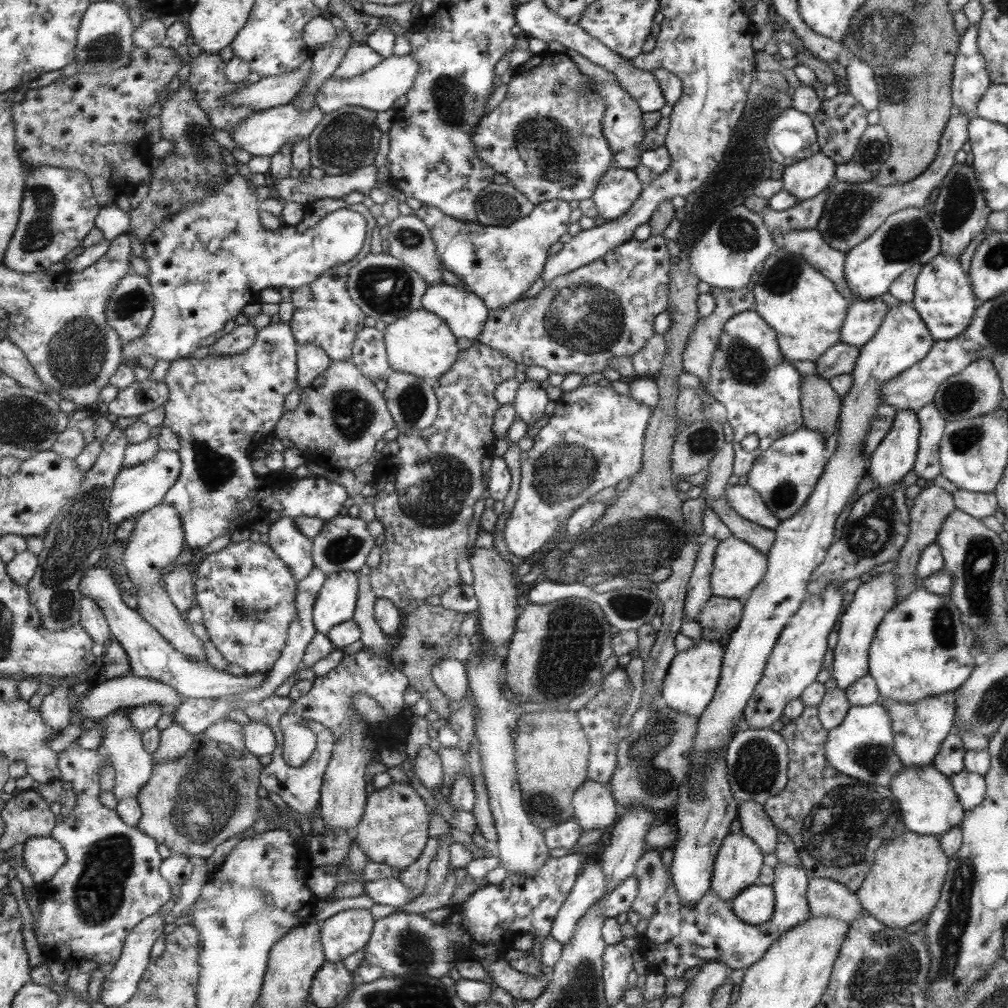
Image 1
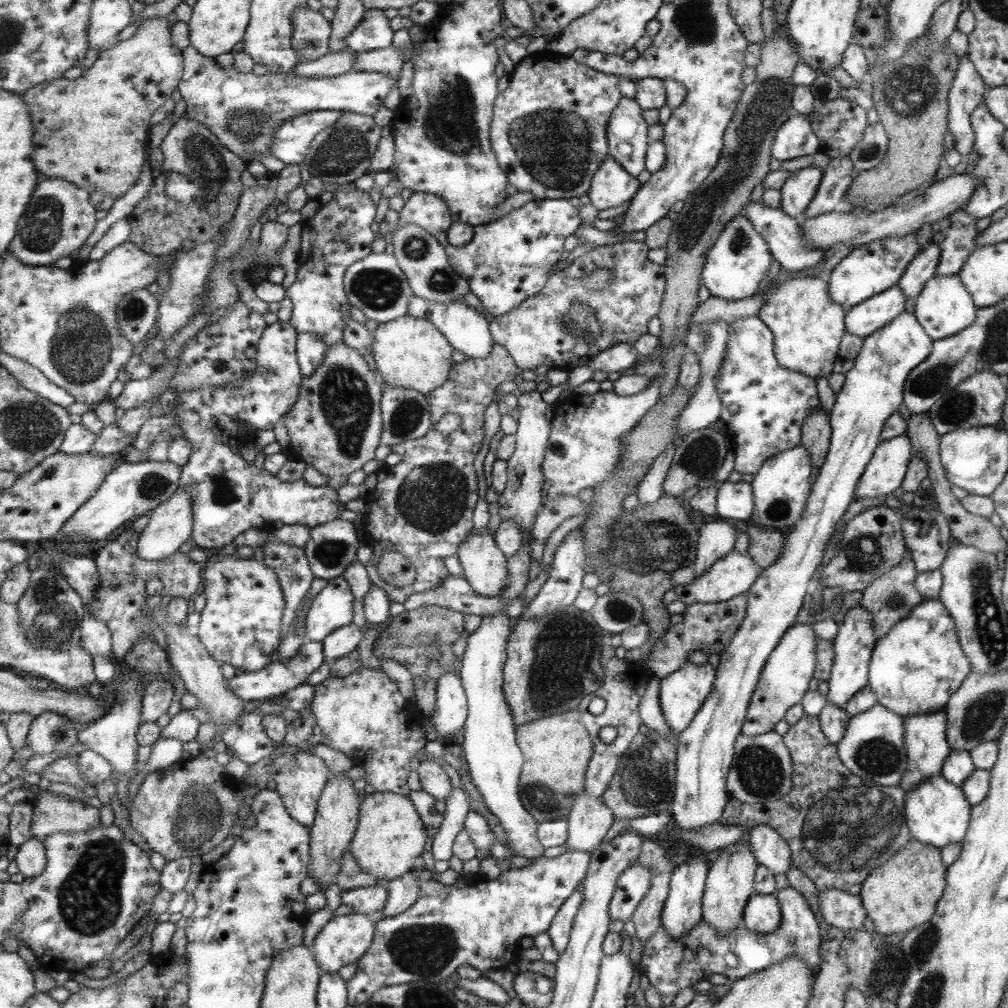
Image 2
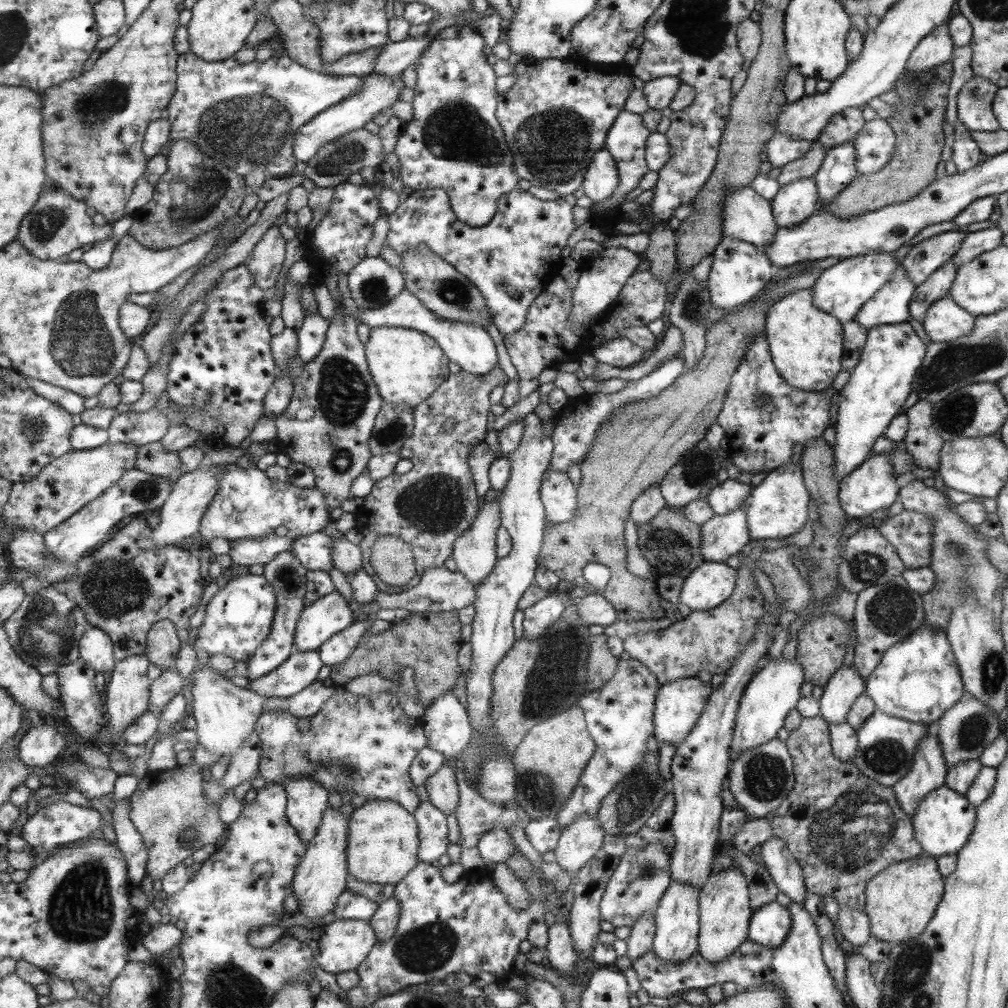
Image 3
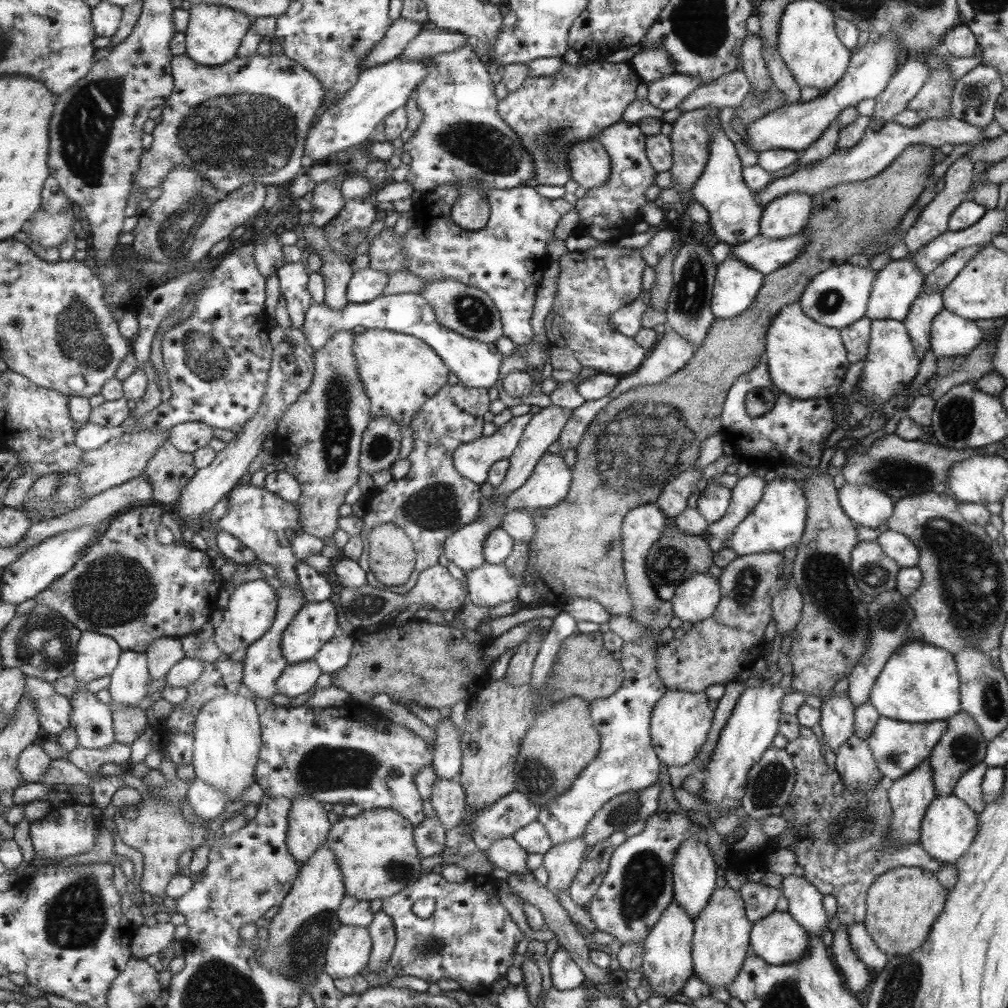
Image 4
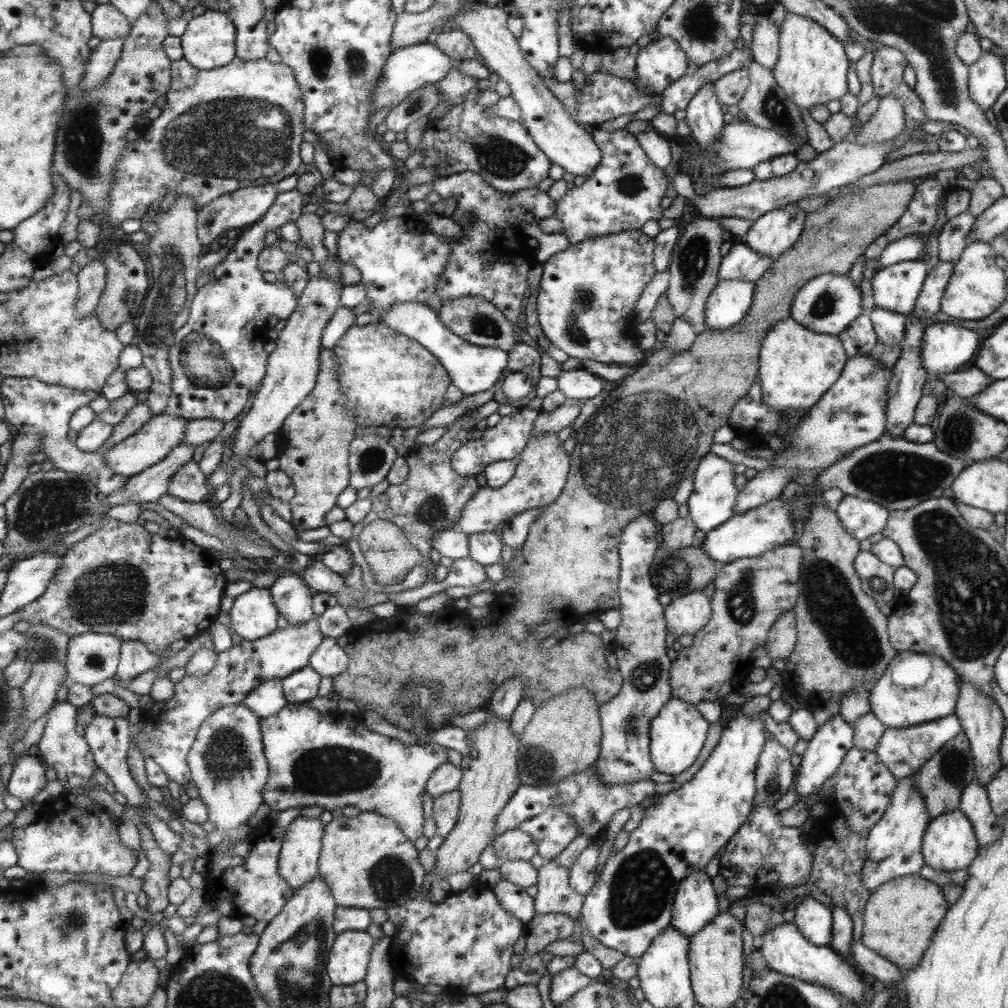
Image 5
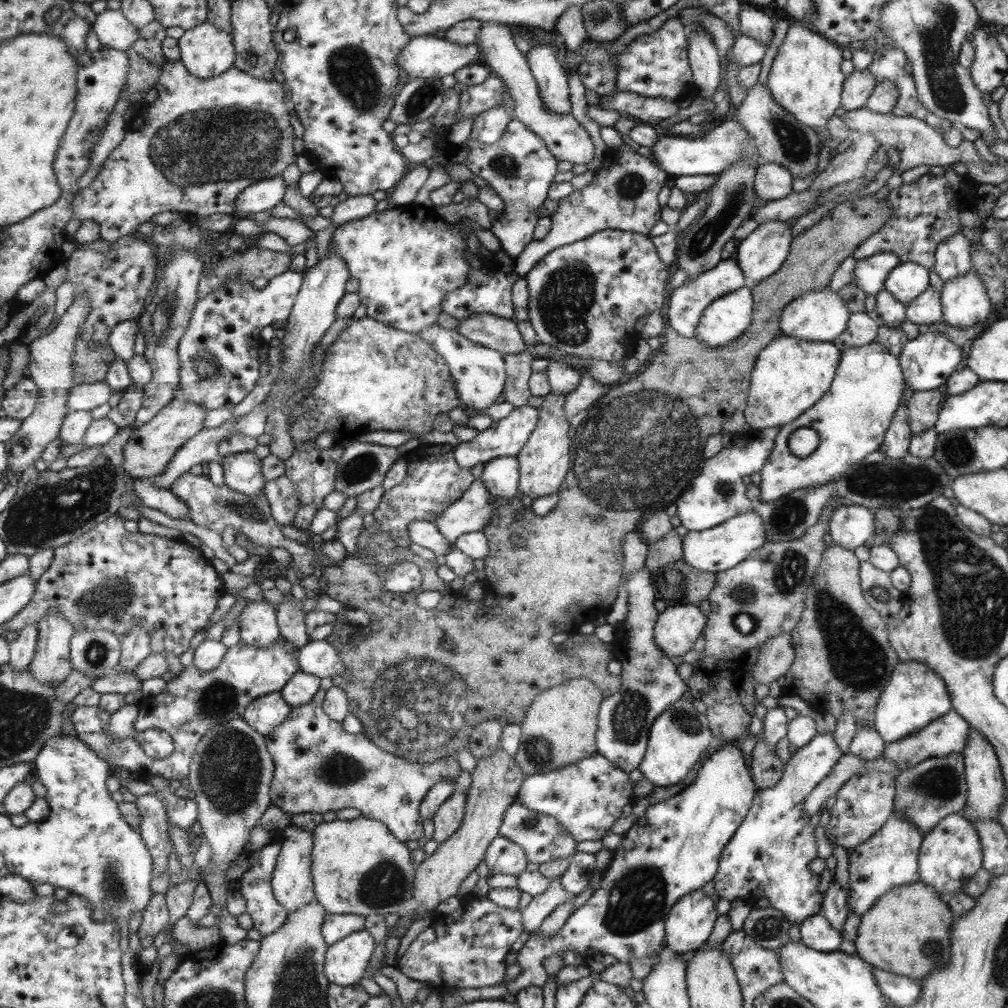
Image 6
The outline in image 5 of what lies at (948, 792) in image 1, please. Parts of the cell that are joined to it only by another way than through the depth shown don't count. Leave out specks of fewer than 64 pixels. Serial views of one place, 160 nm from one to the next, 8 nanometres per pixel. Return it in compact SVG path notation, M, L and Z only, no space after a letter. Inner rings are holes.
M952 809L940 814L928 822L927 832L923 836L922 854L925 862L937 872L967 869L979 852L975 828L963 811Z

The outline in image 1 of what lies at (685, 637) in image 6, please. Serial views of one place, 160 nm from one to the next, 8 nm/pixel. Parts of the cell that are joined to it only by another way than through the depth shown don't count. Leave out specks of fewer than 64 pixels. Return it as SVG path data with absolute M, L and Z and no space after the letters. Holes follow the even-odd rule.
M733 536L718 542L713 560L709 583L710 596L742 600L763 580L767 572L767 556L757 551L752 544Z

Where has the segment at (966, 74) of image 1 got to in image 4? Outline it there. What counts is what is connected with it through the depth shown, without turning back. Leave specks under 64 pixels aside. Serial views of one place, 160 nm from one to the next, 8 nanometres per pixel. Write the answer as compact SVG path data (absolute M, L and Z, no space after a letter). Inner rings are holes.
M964 154L949 164L944 172L943 190L940 193L936 193L931 201L922 208L914 223L902 236L901 241L908 252L906 258L910 258L911 254L917 252L922 246L926 246L929 241L932 241L940 234L942 235L947 230L948 218L951 216L953 210L956 209L956 206L959 206L960 202L968 198L966 194L970 192L973 185L971 181L971 178L973 178L972 165L970 158L967 158Z

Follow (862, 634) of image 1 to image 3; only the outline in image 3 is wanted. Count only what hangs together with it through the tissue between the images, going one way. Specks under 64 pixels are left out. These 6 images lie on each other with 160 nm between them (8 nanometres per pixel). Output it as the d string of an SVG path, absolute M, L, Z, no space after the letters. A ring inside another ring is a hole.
M855 666L840 667L822 687L819 716L829 724L846 722L856 698L864 692L864 681Z

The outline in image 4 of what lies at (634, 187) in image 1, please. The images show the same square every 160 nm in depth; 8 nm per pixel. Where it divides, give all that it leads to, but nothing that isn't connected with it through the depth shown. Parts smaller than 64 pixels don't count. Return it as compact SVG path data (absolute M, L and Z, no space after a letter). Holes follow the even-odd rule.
M591 138L568 148L572 179L588 190L596 189L608 180L611 159L599 140Z

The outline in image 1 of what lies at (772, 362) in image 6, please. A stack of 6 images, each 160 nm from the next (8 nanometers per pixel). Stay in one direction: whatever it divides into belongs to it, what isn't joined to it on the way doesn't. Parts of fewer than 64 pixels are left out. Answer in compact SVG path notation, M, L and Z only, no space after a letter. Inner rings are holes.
M779 248L775 255L767 257L759 268L751 285L751 295L754 299L753 310L776 331L776 341L779 343L780 353L790 364L797 360L814 362L825 350L840 341L840 330L844 324L849 302L831 280L821 275L821 272L813 266L809 266L804 258L787 254L782 248Z

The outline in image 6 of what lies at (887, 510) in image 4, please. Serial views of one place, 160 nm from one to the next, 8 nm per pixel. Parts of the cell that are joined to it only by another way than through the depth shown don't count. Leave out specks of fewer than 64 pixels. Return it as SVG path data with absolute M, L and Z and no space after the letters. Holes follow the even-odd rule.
M839 506L839 509L833 511L828 523L832 543L849 551L864 546L865 541L876 532L877 515L879 513L863 506Z

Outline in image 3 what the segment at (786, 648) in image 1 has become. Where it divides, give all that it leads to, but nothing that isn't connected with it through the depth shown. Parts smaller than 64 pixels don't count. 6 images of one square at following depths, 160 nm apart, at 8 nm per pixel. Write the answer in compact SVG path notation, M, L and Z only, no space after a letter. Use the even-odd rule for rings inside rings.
M767 656L767 660L767 665L753 674L751 680L745 685L743 696L740 698L735 726L732 730L730 765L737 755L776 738L777 730L784 725L787 713L792 708L796 708L797 701L801 698L799 688L804 682L803 665L795 658L786 661L781 657L778 661L773 661Z

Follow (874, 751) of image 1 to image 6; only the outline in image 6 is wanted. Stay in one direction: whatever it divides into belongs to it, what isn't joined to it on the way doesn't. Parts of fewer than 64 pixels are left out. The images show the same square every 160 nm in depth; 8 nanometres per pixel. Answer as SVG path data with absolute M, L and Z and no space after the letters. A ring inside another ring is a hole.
M951 708L943 717L936 718L935 721L924 726L923 729L918 730L915 734L910 734L897 742L885 742L881 757L885 757L901 770L911 768L921 761L933 757L947 757L953 754L962 755L965 746L968 744L969 731L968 722L965 722L965 719L961 718L961 715Z

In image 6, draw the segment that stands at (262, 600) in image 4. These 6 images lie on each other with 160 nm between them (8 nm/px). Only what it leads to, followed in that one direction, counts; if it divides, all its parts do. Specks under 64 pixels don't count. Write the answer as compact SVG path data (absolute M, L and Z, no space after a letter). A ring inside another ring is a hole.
M248 601L240 614L241 639L245 644L269 648L281 641L277 610L269 602Z

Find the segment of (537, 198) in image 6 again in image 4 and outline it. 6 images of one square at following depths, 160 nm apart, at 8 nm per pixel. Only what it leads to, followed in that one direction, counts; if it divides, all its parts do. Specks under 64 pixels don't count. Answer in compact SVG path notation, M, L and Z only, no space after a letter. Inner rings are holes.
M466 44L459 51L441 54L427 61L429 77L418 88L417 105L424 113L423 120L410 140L403 145L404 153L411 156L409 181L416 190L427 193L438 186L453 183L459 185L461 196L456 200L452 210L452 219L459 227L466 230L484 230L488 225L492 207L484 197L484 188L489 185L496 189L517 188L535 178L535 161L533 155L522 144L519 134L501 116L499 101L496 95L497 83L489 74L488 64L483 64Z

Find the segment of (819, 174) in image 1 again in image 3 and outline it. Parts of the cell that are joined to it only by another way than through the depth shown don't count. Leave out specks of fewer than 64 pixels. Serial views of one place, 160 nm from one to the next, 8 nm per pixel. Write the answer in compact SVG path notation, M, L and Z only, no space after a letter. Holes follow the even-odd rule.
M813 177L798 178L780 186L770 200L777 228L795 226L812 216L819 204Z

